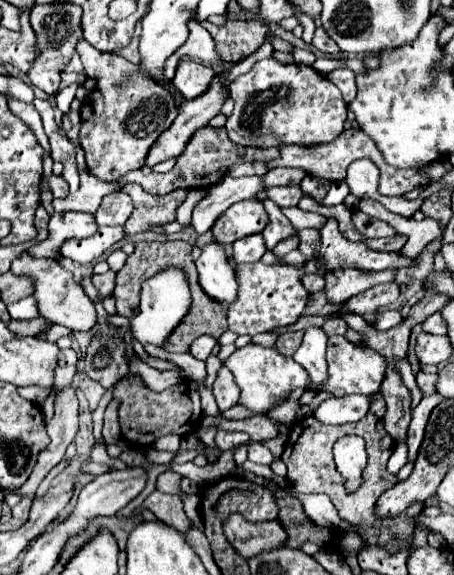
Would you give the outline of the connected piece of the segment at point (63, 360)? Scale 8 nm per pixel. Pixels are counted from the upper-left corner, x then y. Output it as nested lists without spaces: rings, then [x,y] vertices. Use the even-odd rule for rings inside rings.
[[[60,349],[60,353],[58,353],[58,365],[60,367],[76,365],[76,361],[78,361],[78,355],[74,349]]]

